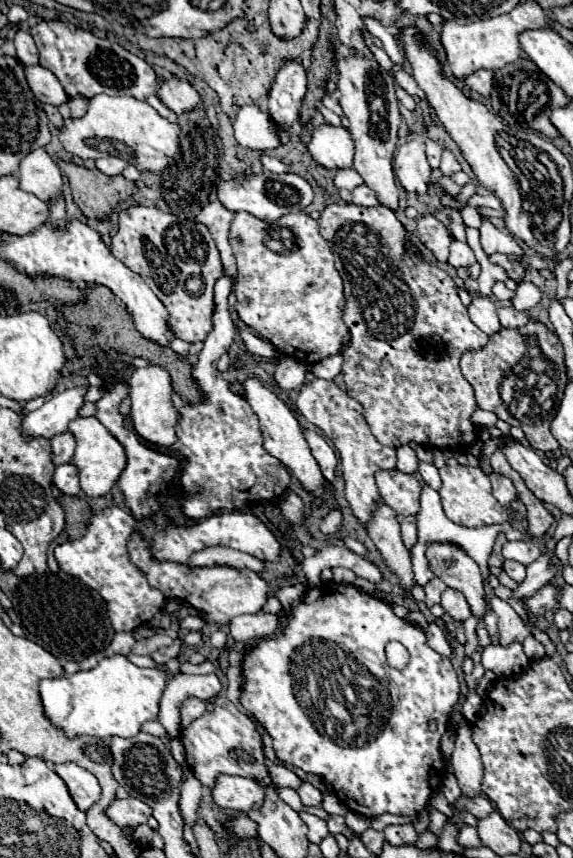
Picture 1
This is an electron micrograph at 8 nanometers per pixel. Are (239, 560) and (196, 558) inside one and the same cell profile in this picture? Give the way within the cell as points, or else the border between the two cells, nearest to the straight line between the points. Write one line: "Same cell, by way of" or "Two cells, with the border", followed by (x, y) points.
Same cell, by way of (201, 557)

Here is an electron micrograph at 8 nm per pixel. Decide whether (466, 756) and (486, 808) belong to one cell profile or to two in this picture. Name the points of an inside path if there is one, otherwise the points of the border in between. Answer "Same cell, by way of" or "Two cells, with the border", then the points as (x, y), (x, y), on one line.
Two cells, with the border (462, 794), (467, 794), (469, 797), (474, 797), (475, 795), (481, 794)

